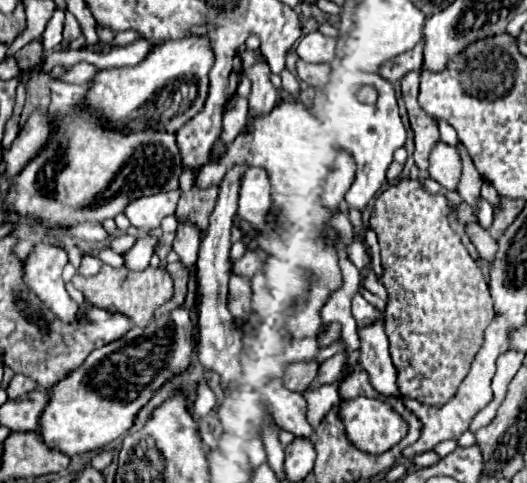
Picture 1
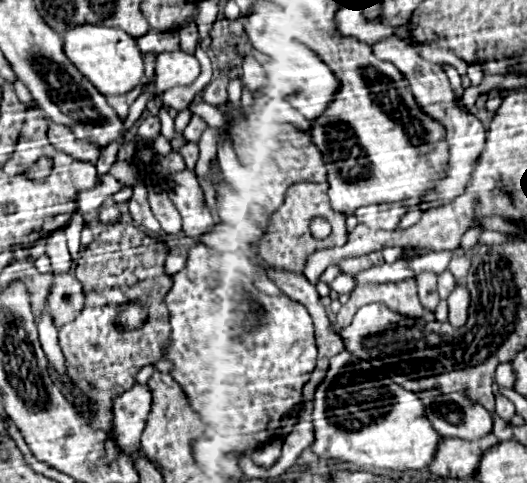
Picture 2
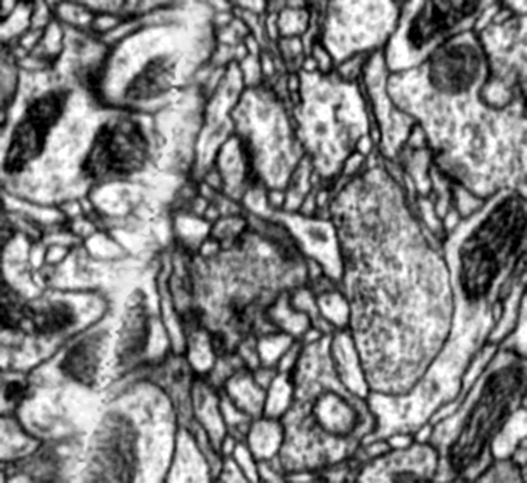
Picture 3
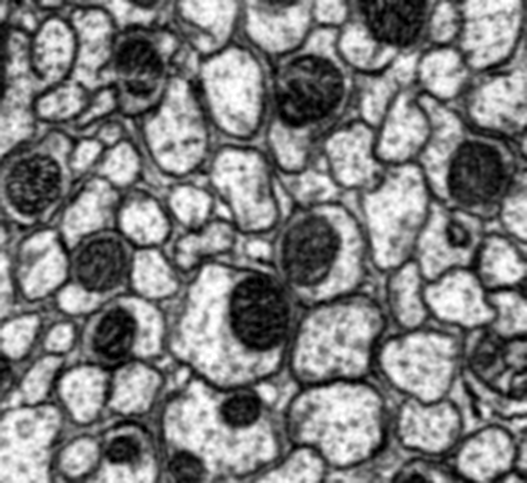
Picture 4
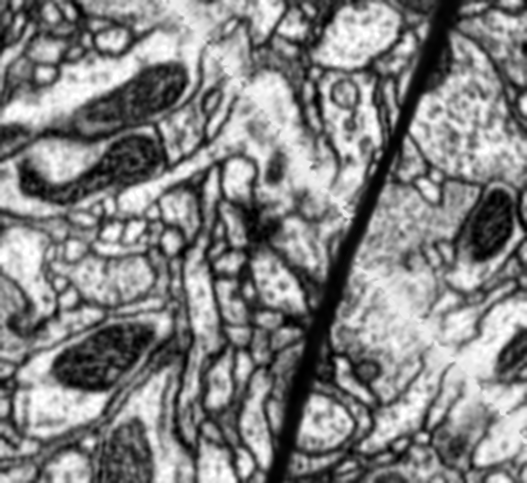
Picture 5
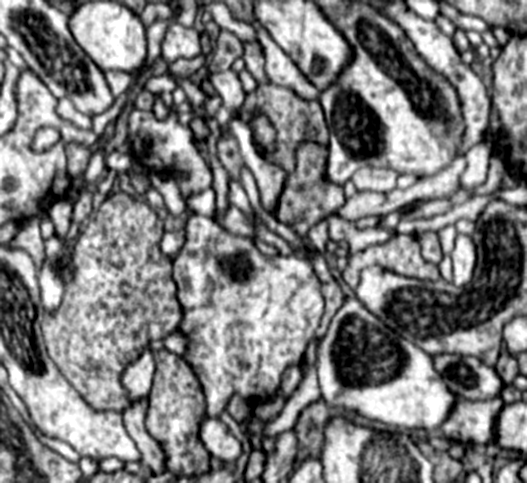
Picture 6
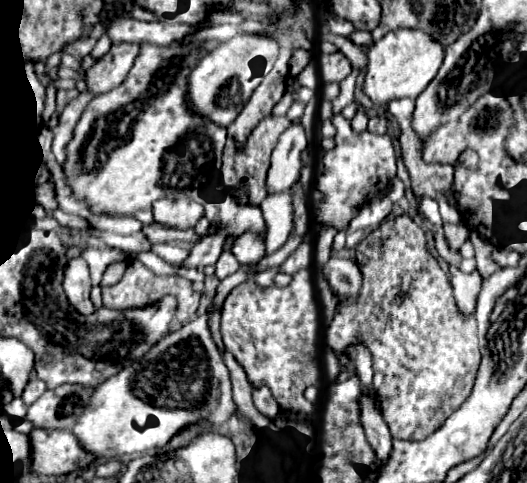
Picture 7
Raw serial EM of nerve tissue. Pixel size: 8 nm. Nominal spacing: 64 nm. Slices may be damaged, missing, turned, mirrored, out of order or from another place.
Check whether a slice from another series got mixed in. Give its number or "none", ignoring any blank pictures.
4

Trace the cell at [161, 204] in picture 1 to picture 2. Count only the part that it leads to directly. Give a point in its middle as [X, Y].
[386, 217]

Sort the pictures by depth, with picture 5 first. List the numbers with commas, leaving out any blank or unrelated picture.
5, 1, 3, 7, 6, 2

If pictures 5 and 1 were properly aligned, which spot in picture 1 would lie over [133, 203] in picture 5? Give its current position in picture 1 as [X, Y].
[148, 216]

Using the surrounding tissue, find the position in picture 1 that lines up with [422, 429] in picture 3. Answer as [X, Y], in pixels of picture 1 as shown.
[458, 437]

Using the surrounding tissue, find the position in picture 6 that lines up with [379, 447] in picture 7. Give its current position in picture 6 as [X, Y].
[136, 419]

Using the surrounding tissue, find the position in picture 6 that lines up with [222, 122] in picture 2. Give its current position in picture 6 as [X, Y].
[221, 97]

